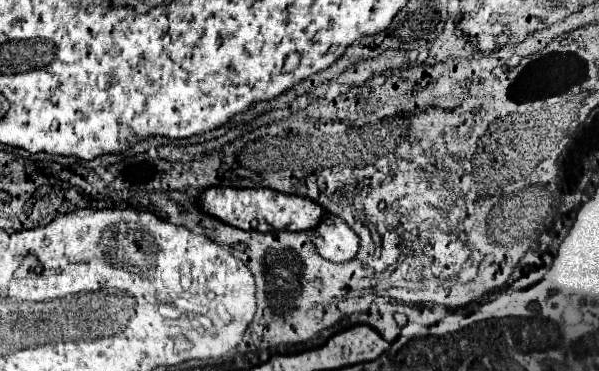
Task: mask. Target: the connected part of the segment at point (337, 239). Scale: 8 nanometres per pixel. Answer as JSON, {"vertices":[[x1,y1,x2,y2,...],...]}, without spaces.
{"vertices":[[327,216,313,230,313,242,317,252,331,262,349,262,359,252,359,236,337,216]]}

